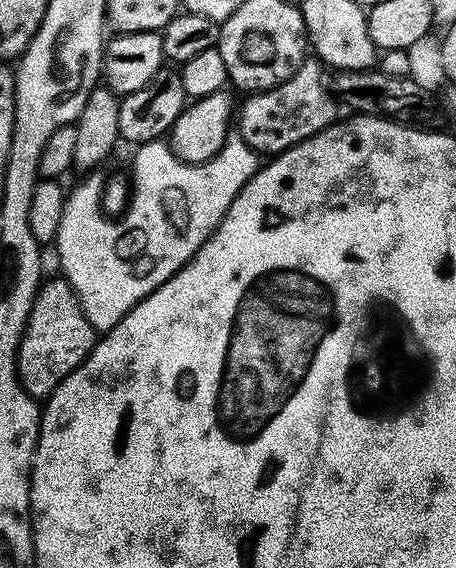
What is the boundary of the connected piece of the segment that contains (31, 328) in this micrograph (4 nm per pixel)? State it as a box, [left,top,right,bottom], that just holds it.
[18,278,96,398]

